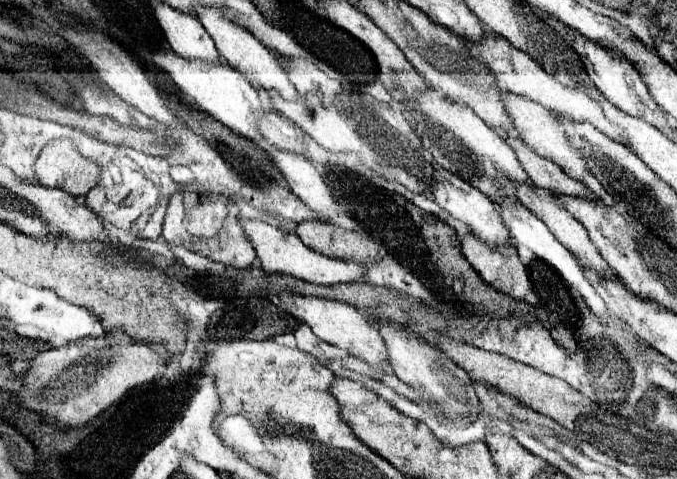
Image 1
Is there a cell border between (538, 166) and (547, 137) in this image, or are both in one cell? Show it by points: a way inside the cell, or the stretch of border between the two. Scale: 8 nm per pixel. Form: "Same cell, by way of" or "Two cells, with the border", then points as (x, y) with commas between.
Two cells, with the border (520, 138), (531, 151), (541, 155), (541, 157), (546, 157), (555, 165), (558, 165), (569, 177), (586, 184)

